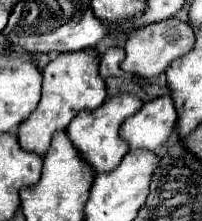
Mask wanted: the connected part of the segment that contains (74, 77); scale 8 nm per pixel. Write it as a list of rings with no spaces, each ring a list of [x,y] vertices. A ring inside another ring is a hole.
[[[92,49],[86,51],[74,51],[74,53],[62,53],[56,59],[52,59],[44,67],[44,79],[42,79],[42,99],[28,117],[18,127],[18,143],[24,151],[38,153],[44,157],[50,149],[52,137],[58,131],[64,131],[68,123],[80,113],[80,111],[94,111],[98,109],[106,99],[106,85],[104,79],[98,73],[98,55]]]

